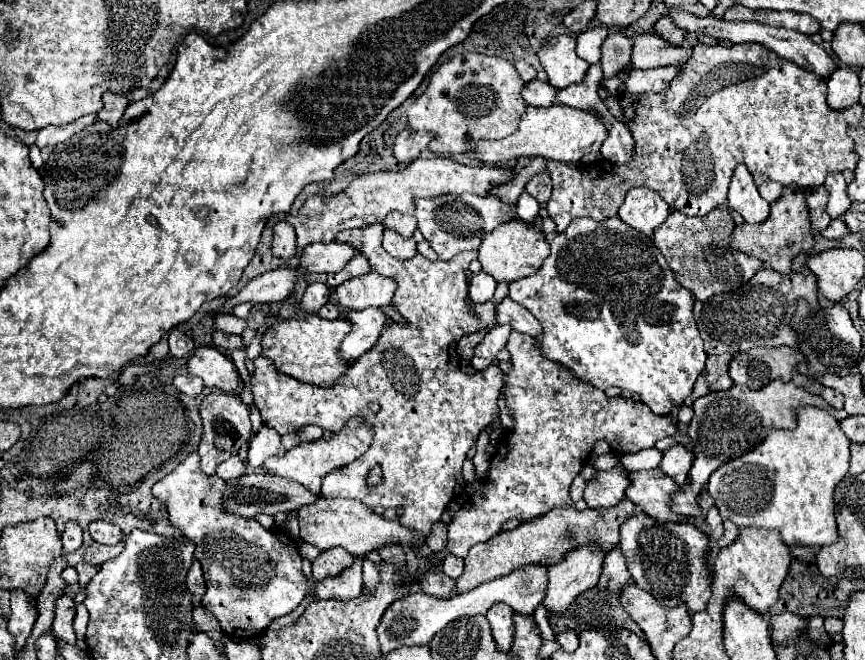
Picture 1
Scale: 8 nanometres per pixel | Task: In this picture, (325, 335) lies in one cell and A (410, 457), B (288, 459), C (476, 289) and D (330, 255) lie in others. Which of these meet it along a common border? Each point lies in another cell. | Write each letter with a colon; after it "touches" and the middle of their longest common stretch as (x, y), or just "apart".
A: touches (303, 379)
B: apart
C: apart
D: apart

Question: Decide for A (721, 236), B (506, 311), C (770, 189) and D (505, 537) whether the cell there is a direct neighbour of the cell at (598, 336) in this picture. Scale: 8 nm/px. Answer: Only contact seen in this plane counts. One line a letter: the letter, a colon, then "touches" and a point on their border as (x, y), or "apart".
A: touches (671, 269)
B: touches (529, 313)
C: apart
D: apart

